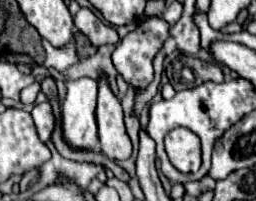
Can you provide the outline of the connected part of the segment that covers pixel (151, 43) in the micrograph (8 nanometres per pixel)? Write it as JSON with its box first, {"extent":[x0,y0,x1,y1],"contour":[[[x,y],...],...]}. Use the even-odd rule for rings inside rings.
{"extent":[113,17,169,89],"contour":[[[161,17],[145,19],[135,31],[127,33],[113,51],[115,69],[135,89],[143,89],[153,81],[153,57],[169,37],[169,23]]]}

